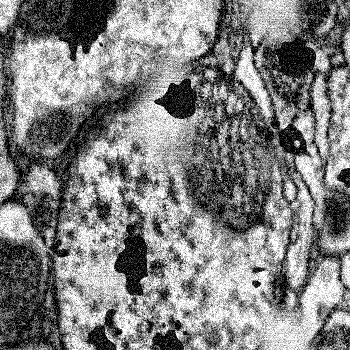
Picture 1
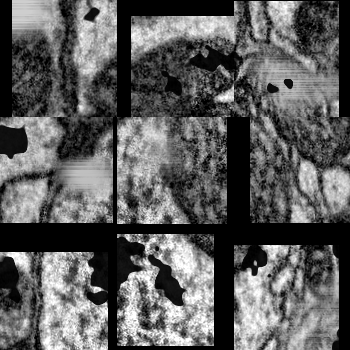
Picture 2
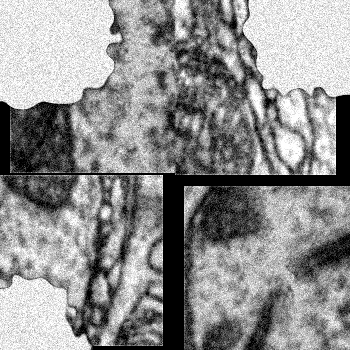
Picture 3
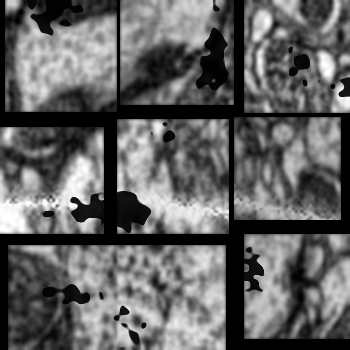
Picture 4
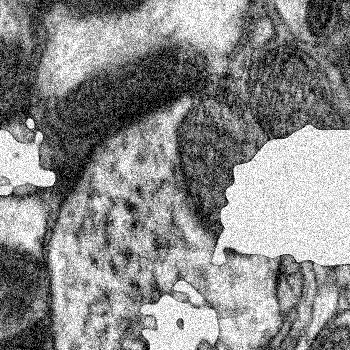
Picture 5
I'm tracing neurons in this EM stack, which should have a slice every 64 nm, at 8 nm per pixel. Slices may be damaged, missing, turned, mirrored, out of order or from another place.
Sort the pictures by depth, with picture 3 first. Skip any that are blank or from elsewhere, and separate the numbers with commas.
3, 1, 4, 5, 2

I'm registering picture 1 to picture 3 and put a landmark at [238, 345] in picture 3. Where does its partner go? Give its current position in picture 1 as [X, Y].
[53, 151]

